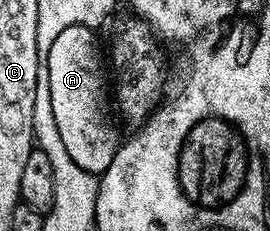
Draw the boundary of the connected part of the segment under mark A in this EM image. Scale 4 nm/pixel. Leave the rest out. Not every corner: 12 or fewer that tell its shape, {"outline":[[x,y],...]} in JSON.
{"outline":[[92,28],[49,49],[49,97],[69,157],[99,177],[121,138]]}

